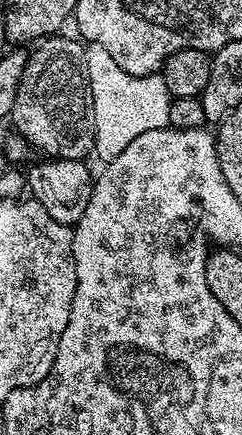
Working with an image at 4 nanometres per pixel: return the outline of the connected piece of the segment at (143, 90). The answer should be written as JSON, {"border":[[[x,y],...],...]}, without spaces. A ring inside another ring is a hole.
{"border":[[[95,43],[86,47],[86,60],[88,61],[90,102],[94,120],[92,151],[95,151],[102,161],[120,157],[120,153],[124,153],[124,149],[128,149],[128,145],[132,145],[132,141],[136,141],[136,137],[140,137],[140,133],[148,133],[148,129],[160,129],[169,124],[172,96],[161,74],[133,75],[128,73],[124,69],[120,69],[120,65],[116,65],[116,61],[112,61],[112,57],[109,55],[108,49],[104,49],[104,45]]]}

